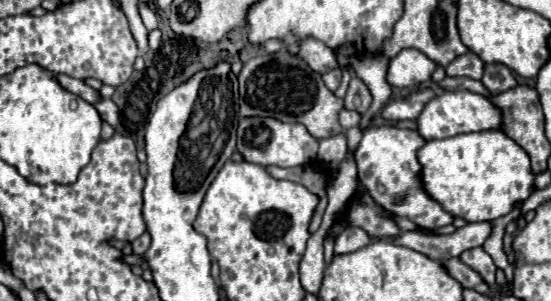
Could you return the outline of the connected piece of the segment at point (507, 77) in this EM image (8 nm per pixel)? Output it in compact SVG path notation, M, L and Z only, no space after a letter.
M492 63L492 65L486 65L484 67L484 77L480 79L484 83L484 87L492 93L492 95L498 95L498 93L504 93L512 87L516 87L516 79L514 75L510 73L508 67L500 65L500 63Z

